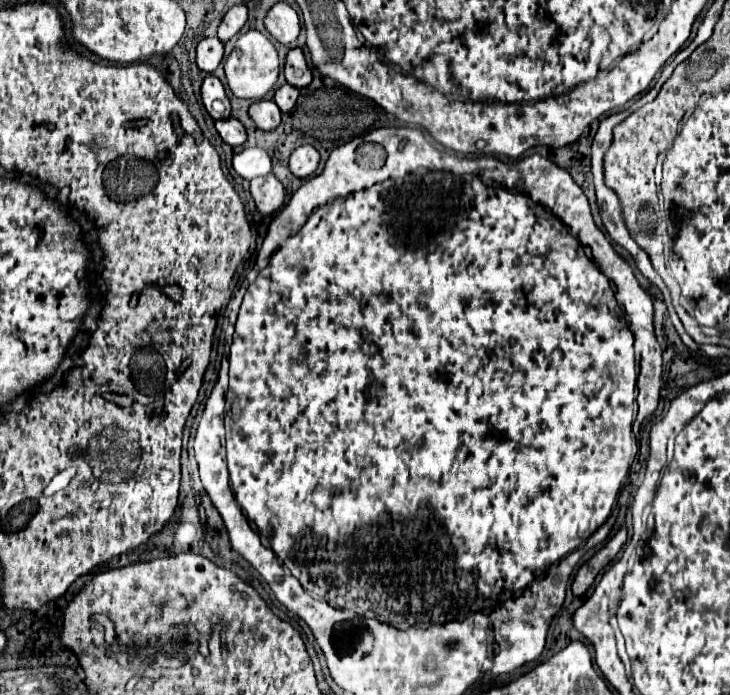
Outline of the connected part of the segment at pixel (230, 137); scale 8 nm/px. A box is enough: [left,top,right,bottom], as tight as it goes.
[216,118,246,146]

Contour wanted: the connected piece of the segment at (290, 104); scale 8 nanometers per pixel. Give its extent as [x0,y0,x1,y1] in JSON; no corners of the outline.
[274,84,300,112]

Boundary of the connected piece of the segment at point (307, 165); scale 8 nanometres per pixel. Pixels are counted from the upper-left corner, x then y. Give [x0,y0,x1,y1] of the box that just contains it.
[290,146,320,178]

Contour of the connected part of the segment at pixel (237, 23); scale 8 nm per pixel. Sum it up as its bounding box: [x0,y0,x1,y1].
[218,4,248,42]

